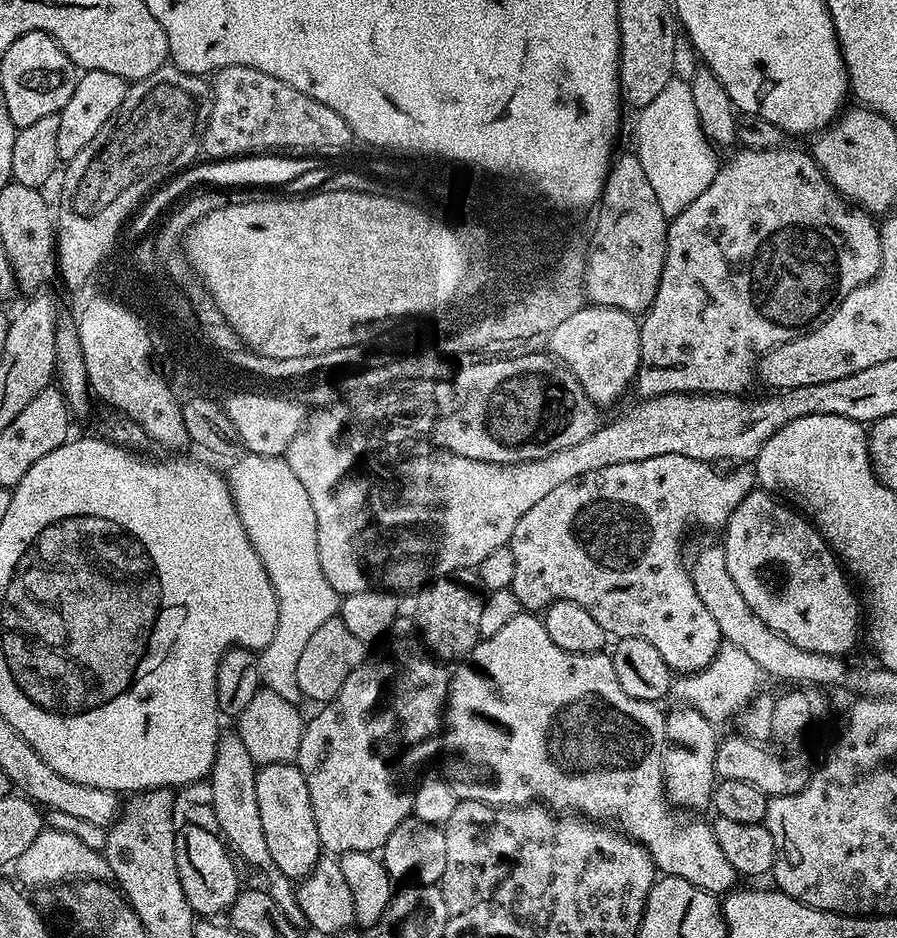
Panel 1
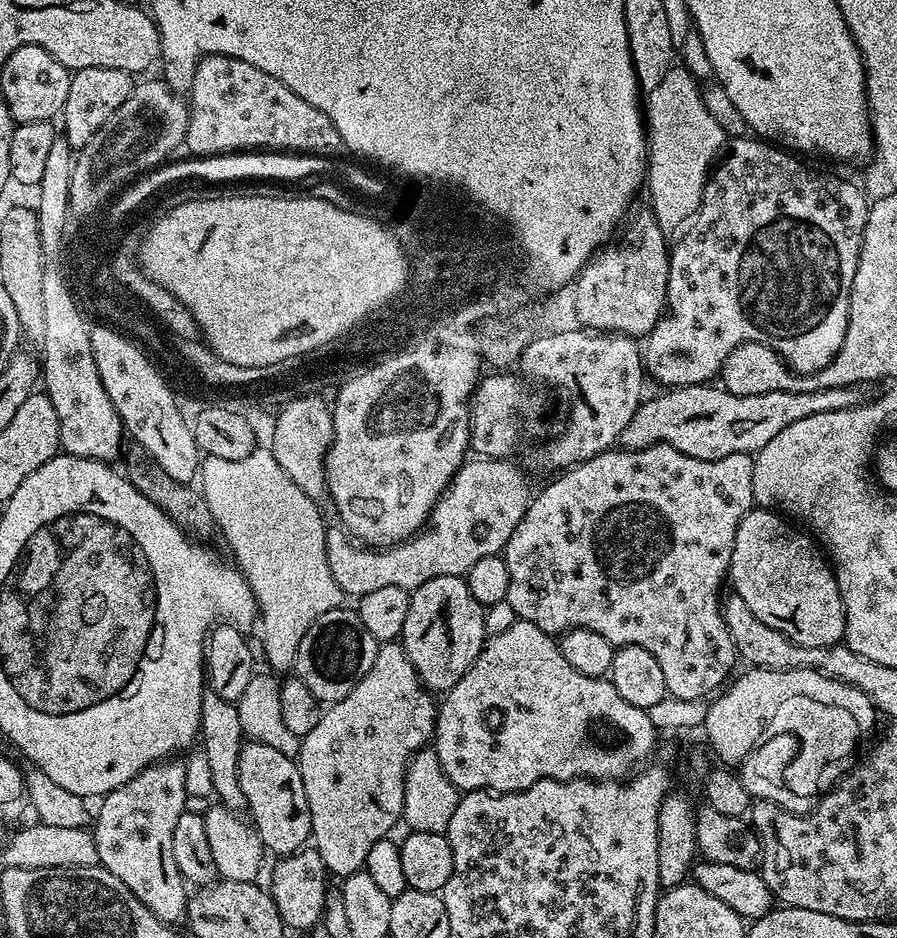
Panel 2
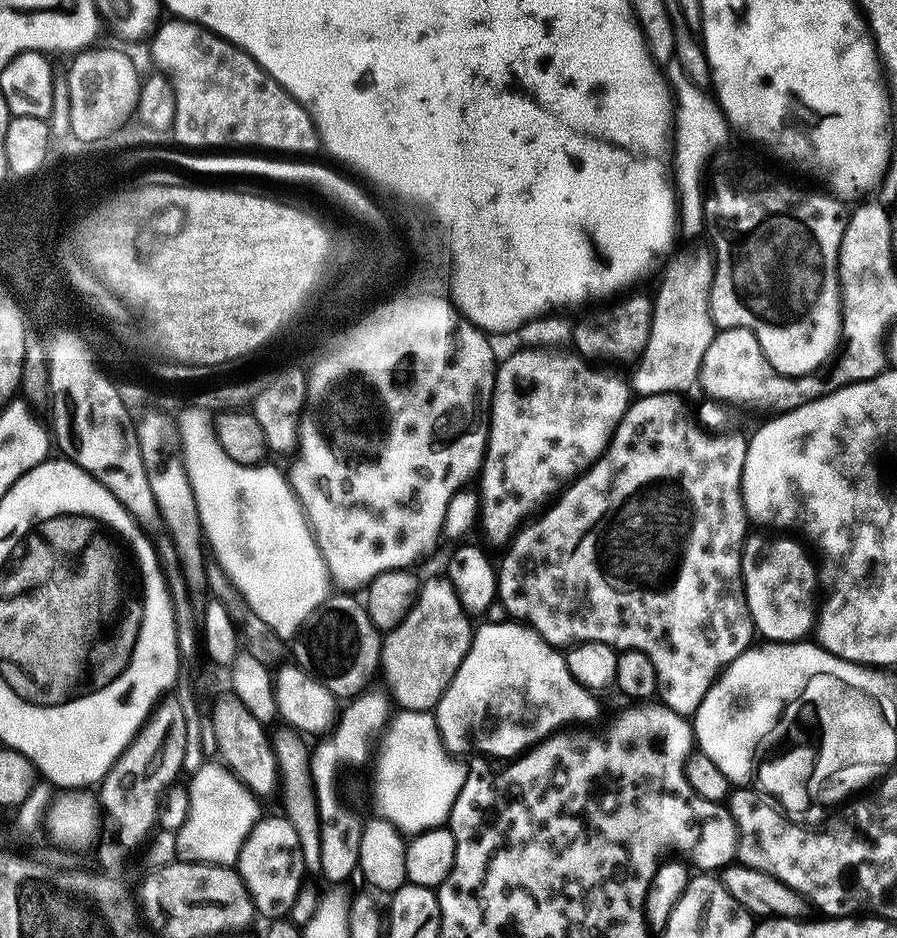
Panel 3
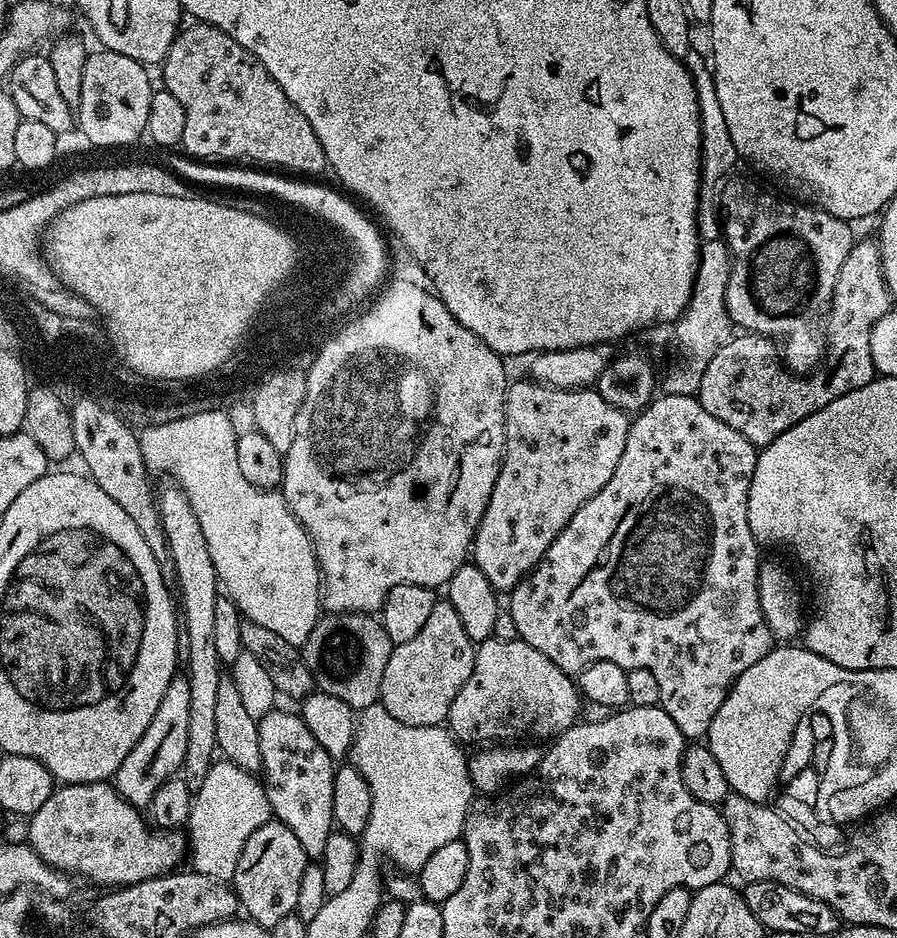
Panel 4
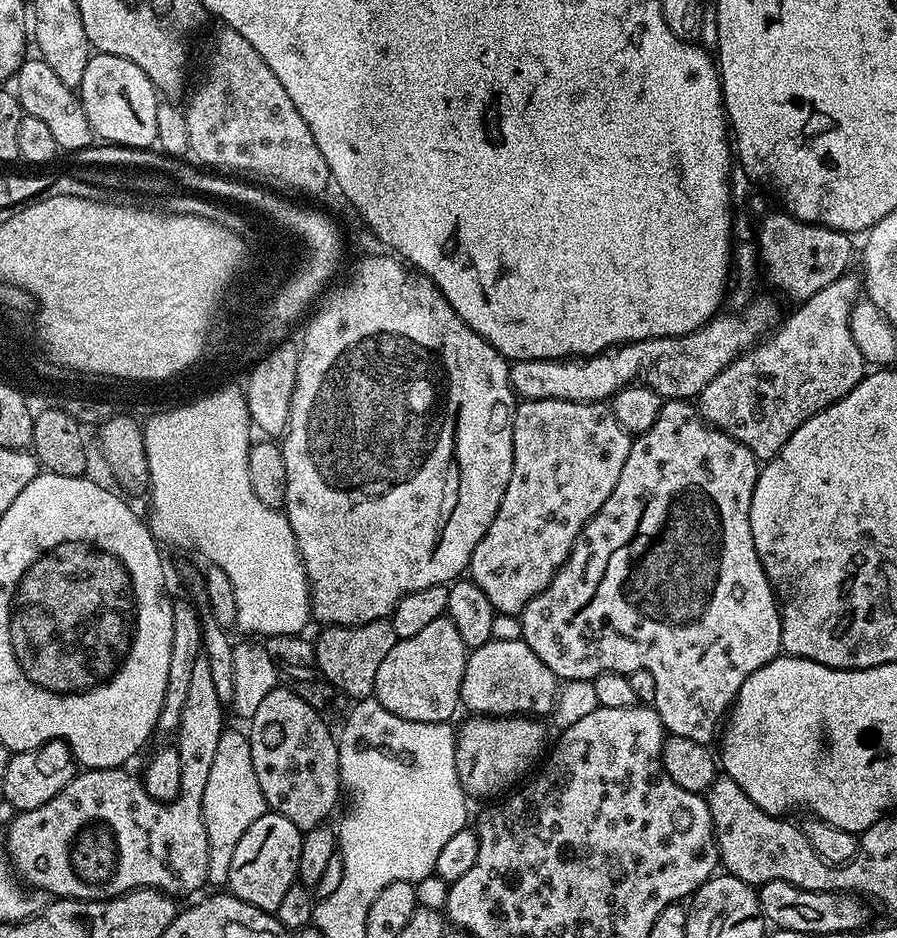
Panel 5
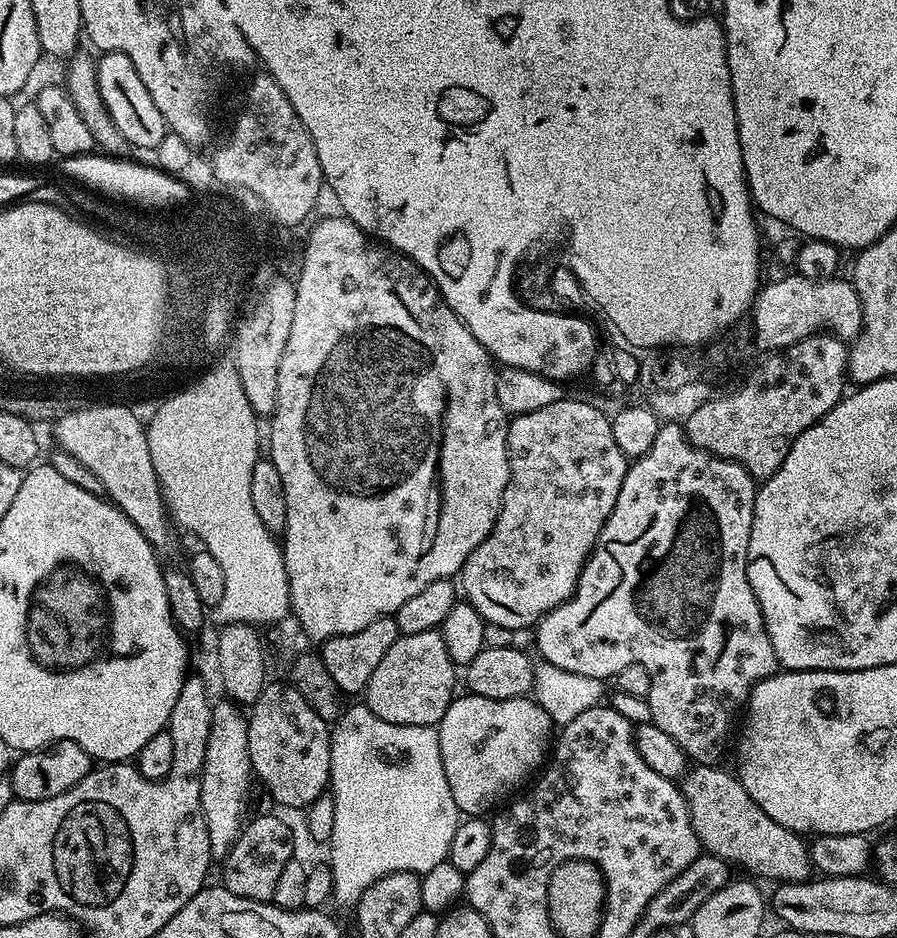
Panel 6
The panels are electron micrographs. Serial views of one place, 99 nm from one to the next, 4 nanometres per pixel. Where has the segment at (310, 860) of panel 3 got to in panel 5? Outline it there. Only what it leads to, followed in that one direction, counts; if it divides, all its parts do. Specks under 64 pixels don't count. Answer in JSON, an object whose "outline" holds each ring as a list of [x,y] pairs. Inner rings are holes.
{"outline":[[[287,686],[266,694],[253,716],[247,738],[254,772],[265,805],[294,822],[301,832],[319,827],[334,808],[341,793],[338,740],[319,709],[298,698]]]}

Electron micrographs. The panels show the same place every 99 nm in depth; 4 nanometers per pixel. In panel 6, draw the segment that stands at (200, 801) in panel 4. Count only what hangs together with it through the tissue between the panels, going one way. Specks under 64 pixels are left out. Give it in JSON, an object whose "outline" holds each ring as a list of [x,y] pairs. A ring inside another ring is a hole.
{"outline":[[[220,698],[213,703],[212,717],[210,718],[210,738],[206,738],[206,762],[200,772],[200,801],[202,814],[206,822],[206,830],[210,838],[210,850],[213,861],[223,861],[235,844],[246,823],[244,811],[248,808],[248,791],[254,784],[254,773],[250,758],[250,745],[247,738],[248,716],[241,705],[227,699]]]}

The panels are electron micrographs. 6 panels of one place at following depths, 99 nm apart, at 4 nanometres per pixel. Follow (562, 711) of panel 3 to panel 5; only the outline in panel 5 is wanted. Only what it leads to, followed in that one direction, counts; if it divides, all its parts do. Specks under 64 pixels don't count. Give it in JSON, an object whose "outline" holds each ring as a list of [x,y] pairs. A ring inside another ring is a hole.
{"outline":[[[523,638],[519,640],[490,639],[468,653],[466,670],[460,687],[460,703],[465,709],[469,708],[469,713],[482,716],[540,714],[536,712],[542,711],[546,706],[548,708],[555,701],[557,693],[557,676],[552,673],[550,666],[546,666],[546,662],[542,662],[542,658],[538,658],[538,654],[534,654],[534,650],[530,650],[530,646]]]}

